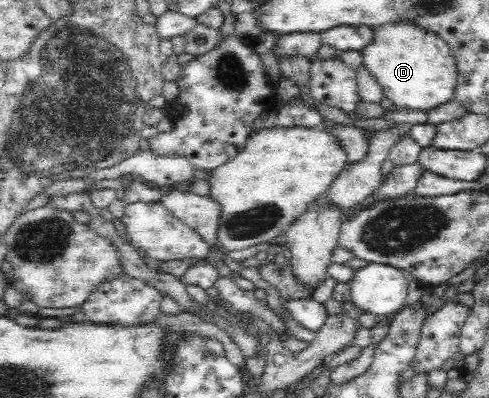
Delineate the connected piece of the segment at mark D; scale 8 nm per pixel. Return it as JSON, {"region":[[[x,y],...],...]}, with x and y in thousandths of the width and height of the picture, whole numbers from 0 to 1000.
{"region":[[[787,60],[765,73],[755,113],[736,126],[740,161],[779,214],[808,274],[873,281],[928,244],[937,171],[922,118],[896,88],[853,63]]]}

